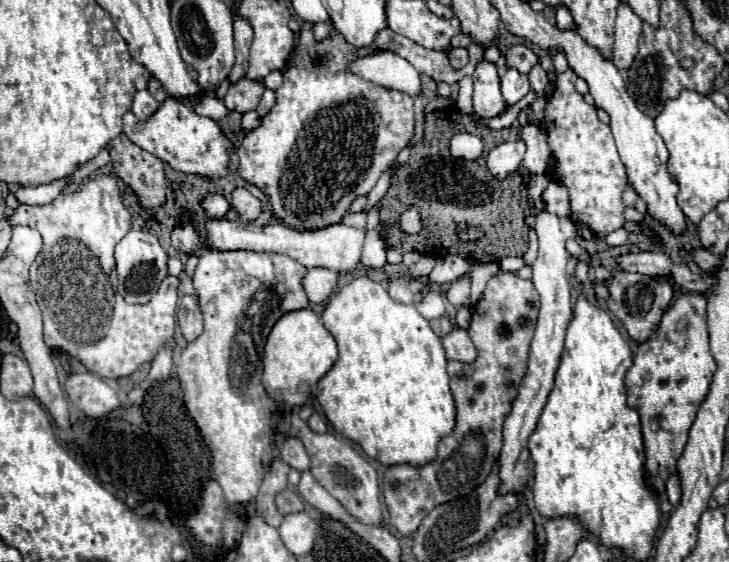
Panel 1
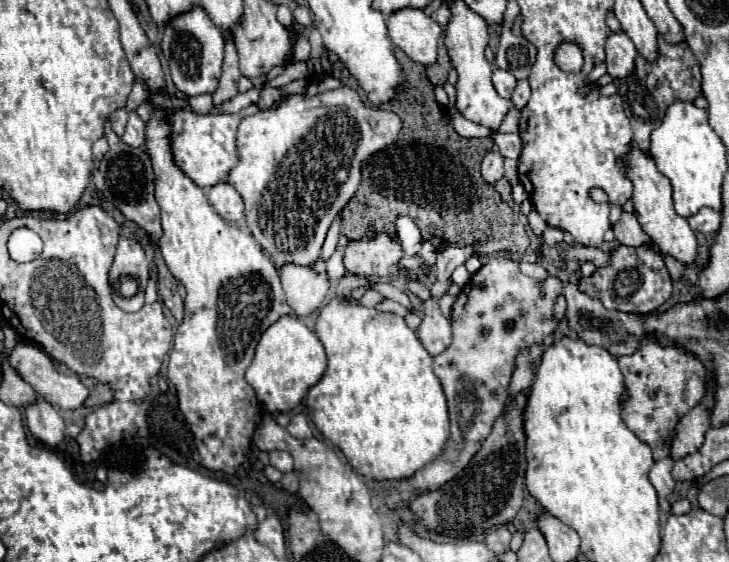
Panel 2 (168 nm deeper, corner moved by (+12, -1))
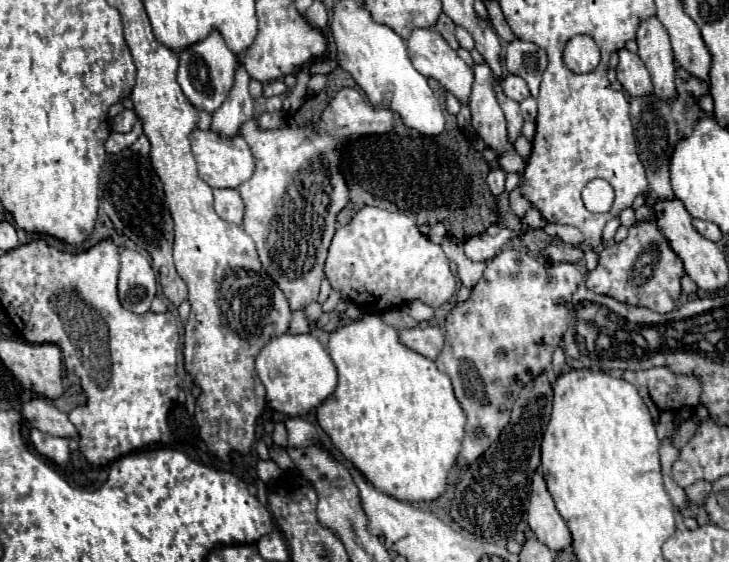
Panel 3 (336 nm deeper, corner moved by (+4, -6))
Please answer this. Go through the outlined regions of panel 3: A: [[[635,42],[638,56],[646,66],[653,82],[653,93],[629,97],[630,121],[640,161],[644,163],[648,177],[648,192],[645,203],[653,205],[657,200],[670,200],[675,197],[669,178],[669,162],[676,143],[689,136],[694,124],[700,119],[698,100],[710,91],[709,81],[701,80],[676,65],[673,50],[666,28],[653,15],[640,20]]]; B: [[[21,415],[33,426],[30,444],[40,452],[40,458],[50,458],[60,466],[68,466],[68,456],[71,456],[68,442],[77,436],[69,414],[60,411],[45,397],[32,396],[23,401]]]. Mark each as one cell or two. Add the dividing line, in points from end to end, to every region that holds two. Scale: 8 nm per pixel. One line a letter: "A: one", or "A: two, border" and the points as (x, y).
A: two, border (677, 65), (674, 69), (675, 93), (668, 99), (663, 99), (653, 93)
B: two, border (33, 428), (35, 427), (53, 435), (64, 436), (68, 439)

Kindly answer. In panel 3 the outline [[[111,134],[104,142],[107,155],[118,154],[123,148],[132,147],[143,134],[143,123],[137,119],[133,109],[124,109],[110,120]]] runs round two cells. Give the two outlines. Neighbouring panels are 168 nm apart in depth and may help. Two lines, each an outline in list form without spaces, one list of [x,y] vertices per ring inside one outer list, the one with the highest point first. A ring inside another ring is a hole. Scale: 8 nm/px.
[[[124,109],[123,112],[120,112],[118,116],[110,120],[111,131],[120,134],[126,134],[132,131],[132,127],[137,122],[136,113],[133,112],[133,109]]]
[[[137,119],[137,122],[132,127],[132,131],[126,134],[116,133],[111,131],[110,136],[104,142],[104,148],[107,155],[118,154],[123,148],[132,147],[135,140],[143,134],[143,123],[141,119]]]

